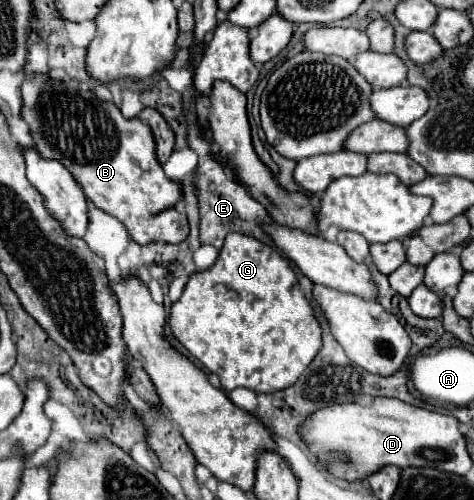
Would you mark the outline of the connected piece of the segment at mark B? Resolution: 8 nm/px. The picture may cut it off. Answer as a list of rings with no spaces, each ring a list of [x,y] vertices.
[[[29,75],[21,85],[23,105],[19,117],[29,125],[33,147],[43,159],[55,159],[67,167],[73,179],[81,185],[85,197],[107,215],[117,217],[133,241],[139,245],[163,241],[177,244],[185,240],[189,233],[187,217],[179,207],[169,207],[181,201],[181,185],[165,177],[159,161],[155,159],[155,139],[143,121],[125,119],[119,107],[111,101],[99,99],[93,89],[81,89],[77,83],[67,85],[65,81],[53,79],[51,75]]]

